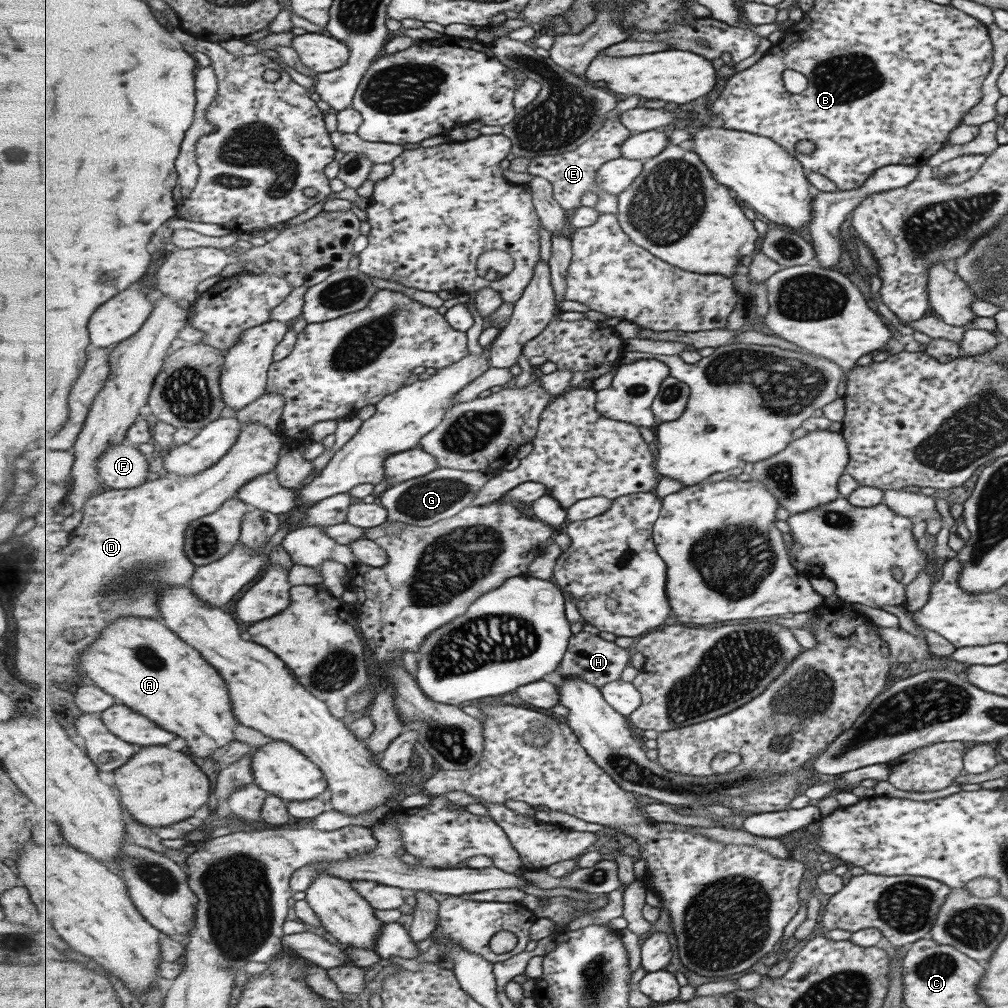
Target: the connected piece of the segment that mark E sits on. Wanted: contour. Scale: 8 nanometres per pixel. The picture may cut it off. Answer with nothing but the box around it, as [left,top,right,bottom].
[527,117,635,212]

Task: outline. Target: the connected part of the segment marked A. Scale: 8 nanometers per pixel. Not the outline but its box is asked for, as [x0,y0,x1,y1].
[83,617,239,758]

